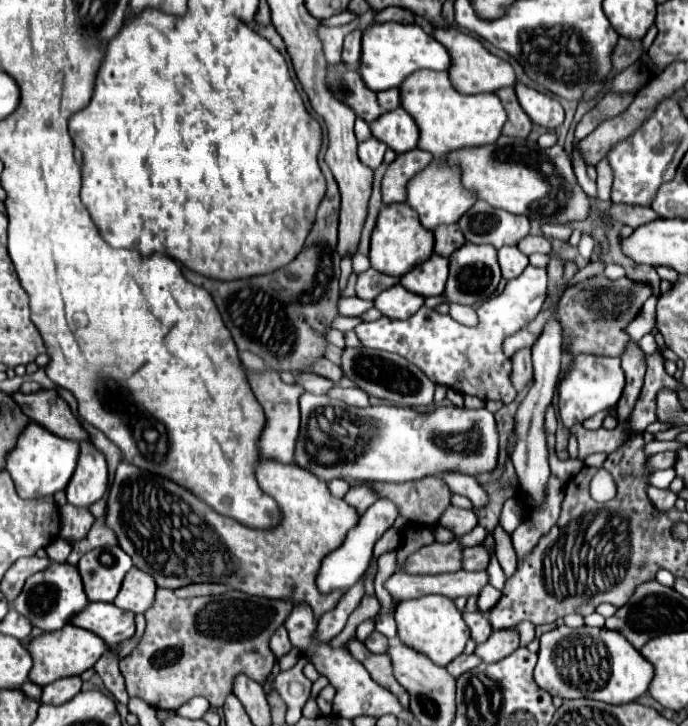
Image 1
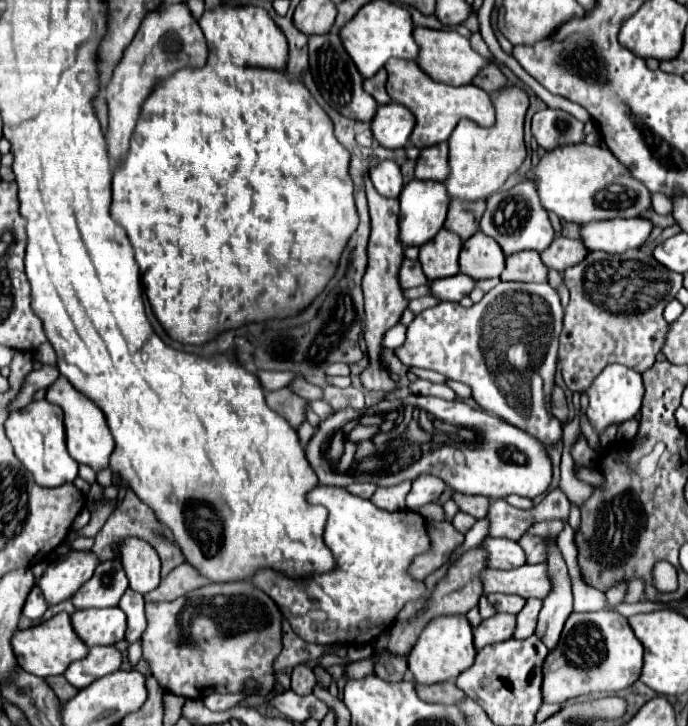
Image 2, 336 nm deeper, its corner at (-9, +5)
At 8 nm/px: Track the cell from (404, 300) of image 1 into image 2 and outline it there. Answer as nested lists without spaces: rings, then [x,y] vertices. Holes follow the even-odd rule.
[[[456,274],[456,276],[450,276],[450,278],[440,278],[440,280],[434,280],[430,282],[430,294],[434,298],[438,298],[440,302],[442,300],[460,300],[464,296],[468,296],[474,288],[474,280],[470,276],[464,276],[464,274]]]

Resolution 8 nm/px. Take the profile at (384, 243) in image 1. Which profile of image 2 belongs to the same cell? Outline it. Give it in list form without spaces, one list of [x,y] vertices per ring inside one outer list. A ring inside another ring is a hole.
[[[412,180],[404,186],[398,200],[400,200],[400,218],[398,218],[400,242],[404,246],[422,246],[422,244],[430,242],[430,238],[434,238],[438,234],[438,230],[444,228],[450,198],[448,198],[442,182]]]

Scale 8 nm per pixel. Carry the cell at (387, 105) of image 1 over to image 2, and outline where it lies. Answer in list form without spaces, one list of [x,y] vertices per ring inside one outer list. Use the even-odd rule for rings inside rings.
[[[380,70],[374,78],[368,78],[364,80],[364,90],[378,102],[378,104],[388,104],[390,102],[390,96],[386,92],[386,70]]]

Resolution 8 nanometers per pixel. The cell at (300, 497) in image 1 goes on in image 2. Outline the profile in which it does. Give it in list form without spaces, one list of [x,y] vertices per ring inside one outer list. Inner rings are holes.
[[[318,484],[308,492],[306,500],[310,504],[320,504],[328,510],[324,542],[330,548],[330,552],[336,560],[336,566],[326,574],[312,574],[306,580],[294,580],[282,572],[272,570],[272,568],[262,568],[250,578],[250,582],[254,586],[258,586],[258,590],[262,590],[262,592],[270,594],[270,598],[274,598],[280,612],[284,614],[284,618],[290,620],[292,630],[306,642],[316,642],[316,644],[372,642],[376,636],[380,636],[394,622],[396,614],[402,610],[402,606],[406,602],[418,600],[426,592],[424,582],[416,582],[408,576],[408,566],[410,566],[412,558],[430,548],[424,518],[410,510],[388,512],[388,510],[376,508],[370,500],[350,494],[346,488],[334,488],[334,486]],[[296,616],[300,616],[300,622],[294,622]]]

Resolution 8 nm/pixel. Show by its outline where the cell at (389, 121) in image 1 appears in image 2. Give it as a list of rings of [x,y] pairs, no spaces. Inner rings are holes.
[[[390,102],[378,106],[376,116],[372,118],[372,132],[374,138],[380,142],[380,146],[394,150],[394,148],[404,148],[408,144],[414,124],[416,118],[408,108]]]

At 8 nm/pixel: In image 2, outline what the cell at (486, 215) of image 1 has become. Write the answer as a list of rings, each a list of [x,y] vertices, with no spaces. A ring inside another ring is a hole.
[[[522,182],[508,192],[496,192],[486,200],[486,212],[480,218],[480,232],[494,238],[504,254],[514,254],[520,250],[542,252],[554,240],[554,230],[548,220],[546,210],[540,206],[536,188],[532,182]]]

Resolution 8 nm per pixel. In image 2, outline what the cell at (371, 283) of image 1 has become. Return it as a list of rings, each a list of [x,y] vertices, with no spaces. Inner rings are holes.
[[[408,258],[402,260],[398,280],[400,280],[402,288],[414,288],[414,286],[422,286],[422,284],[428,282],[428,278],[422,272],[420,262],[418,260],[408,260]]]

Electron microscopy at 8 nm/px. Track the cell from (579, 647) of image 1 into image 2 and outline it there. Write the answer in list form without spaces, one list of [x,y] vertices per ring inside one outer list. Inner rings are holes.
[[[600,610],[600,612],[572,612],[566,620],[566,626],[562,630],[562,636],[558,640],[558,646],[550,650],[546,656],[546,662],[542,666],[544,670],[544,682],[542,682],[542,694],[544,702],[558,702],[564,704],[570,698],[578,698],[590,692],[618,692],[624,688],[630,688],[642,672],[642,644],[638,638],[634,638],[634,632],[630,630],[628,620],[614,612],[614,610]]]

